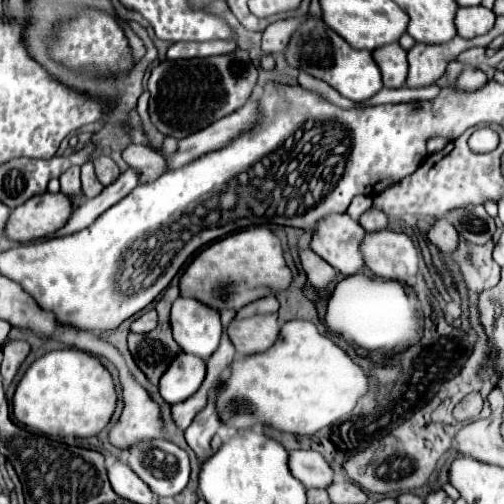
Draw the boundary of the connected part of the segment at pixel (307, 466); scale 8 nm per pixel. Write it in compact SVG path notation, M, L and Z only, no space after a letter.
M289 451L289 467L307 489L327 489L335 481L331 465L317 451Z

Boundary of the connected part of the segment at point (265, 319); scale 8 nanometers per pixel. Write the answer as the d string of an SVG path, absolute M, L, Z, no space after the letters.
M277 313L271 315L253 315L249 319L231 321L229 337L239 355L255 355L271 349L277 343L281 325Z

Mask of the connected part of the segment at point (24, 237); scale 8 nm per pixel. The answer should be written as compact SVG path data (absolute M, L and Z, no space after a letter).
M39 193L15 207L5 227L7 239L29 243L57 233L75 211L73 197L65 193Z

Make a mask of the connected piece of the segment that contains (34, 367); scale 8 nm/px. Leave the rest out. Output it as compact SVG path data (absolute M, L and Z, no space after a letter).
M57 349L35 359L13 393L13 415L19 423L45 435L93 437L111 419L117 403L111 373L89 353Z

